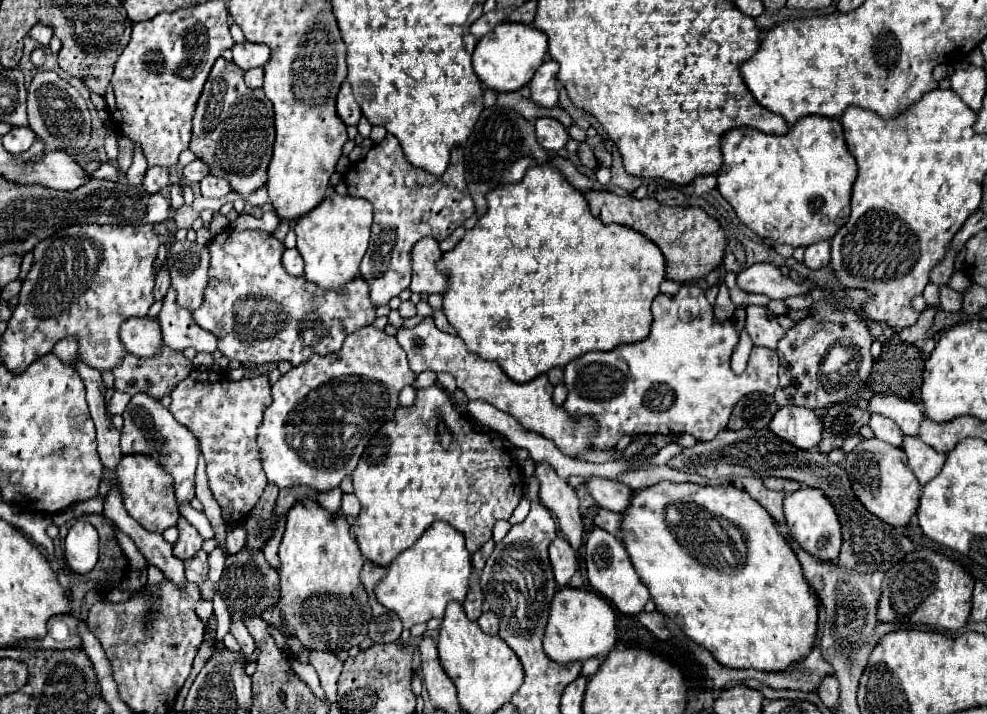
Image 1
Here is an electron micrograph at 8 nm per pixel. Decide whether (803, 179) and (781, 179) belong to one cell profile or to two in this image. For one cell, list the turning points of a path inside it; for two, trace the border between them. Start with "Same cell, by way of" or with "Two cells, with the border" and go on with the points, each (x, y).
Same cell, by way of (792, 179)

